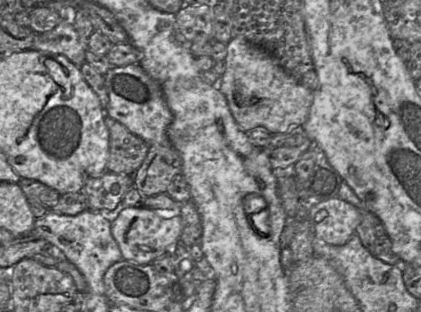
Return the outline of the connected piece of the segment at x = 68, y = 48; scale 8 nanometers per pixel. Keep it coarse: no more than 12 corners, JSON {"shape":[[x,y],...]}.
{"shape":[[62,16],[52,30],[36,33],[32,49],[64,55],[80,67],[88,40]]}

